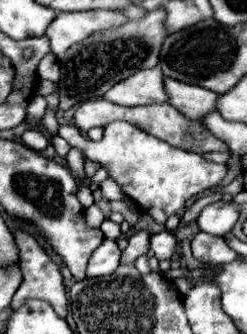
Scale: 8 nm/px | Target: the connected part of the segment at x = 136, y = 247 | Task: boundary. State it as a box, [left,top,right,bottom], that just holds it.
[121,230,151,262]

